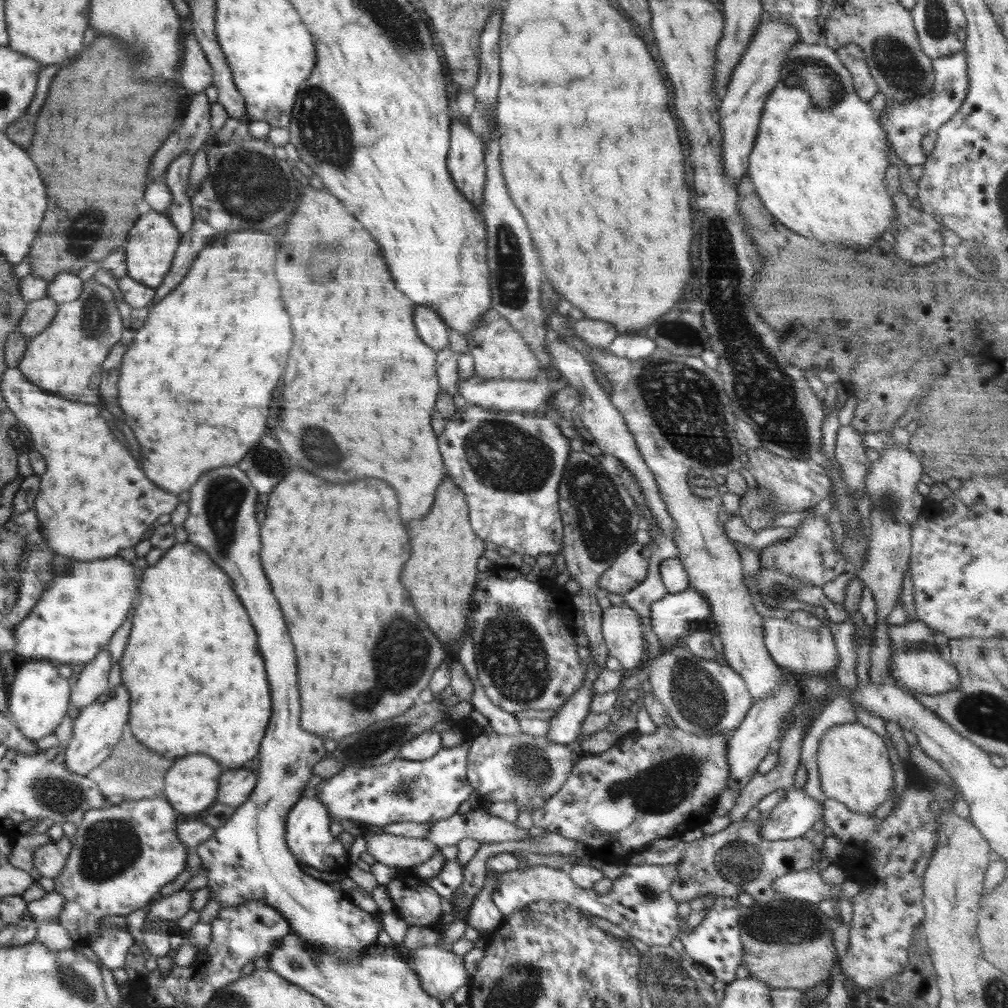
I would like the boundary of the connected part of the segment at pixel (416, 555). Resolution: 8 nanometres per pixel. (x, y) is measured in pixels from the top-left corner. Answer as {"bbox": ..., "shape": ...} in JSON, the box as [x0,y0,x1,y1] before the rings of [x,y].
{"bbox":[400,475,486,648],"shape":[[[448,475],[444,477],[444,482],[435,492],[428,516],[408,524],[412,554],[404,564],[400,582],[410,592],[412,604],[420,618],[446,648],[468,629],[469,616],[474,607],[471,598],[478,581],[476,564],[486,550],[486,542],[472,530],[465,494]]]}

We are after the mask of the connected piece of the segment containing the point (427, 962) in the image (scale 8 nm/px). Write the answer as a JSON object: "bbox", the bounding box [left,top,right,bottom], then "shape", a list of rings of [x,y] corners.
{"bbox":[411,945,469,1002],"shape":[[[438,945],[421,946],[412,951],[411,967],[417,973],[424,992],[440,1002],[450,1000],[469,977],[466,975],[464,957],[444,950]]]}

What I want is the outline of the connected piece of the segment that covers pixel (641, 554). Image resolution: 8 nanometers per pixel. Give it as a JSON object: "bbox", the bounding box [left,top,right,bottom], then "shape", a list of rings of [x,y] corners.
{"bbox":[598,541,652,594],"shape":[[[634,541],[598,577],[599,588],[614,594],[630,592],[647,577],[651,554],[652,546]]]}

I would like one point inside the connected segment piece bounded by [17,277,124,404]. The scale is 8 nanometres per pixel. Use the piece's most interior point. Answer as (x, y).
(66, 360)

